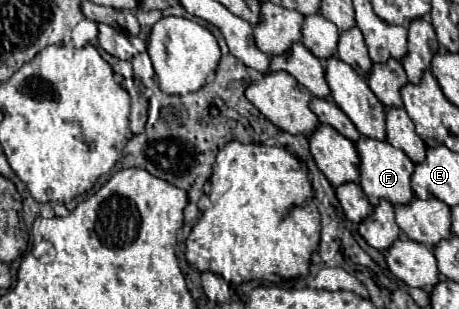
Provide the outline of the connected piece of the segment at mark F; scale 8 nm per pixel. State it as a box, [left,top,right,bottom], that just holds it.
[356,137,414,205]

